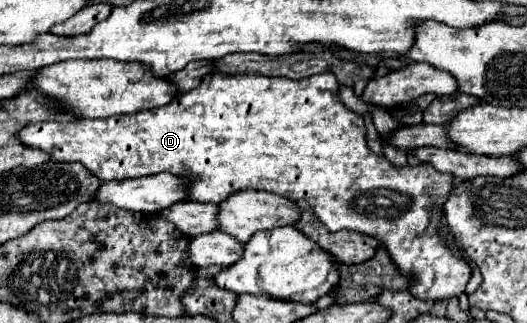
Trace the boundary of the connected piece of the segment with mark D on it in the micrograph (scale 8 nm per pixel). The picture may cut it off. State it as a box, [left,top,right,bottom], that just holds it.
[20,73,470,301]

